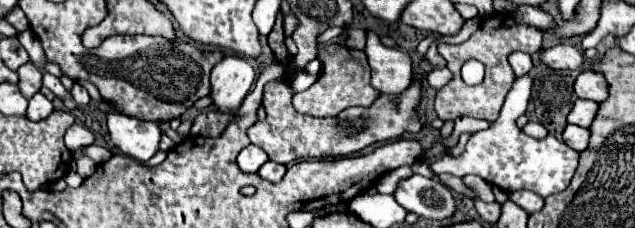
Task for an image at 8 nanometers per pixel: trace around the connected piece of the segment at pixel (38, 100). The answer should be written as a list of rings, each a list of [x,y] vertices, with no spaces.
[[[35,93],[29,99],[29,107],[27,107],[27,117],[31,121],[39,121],[45,119],[49,113],[53,111],[53,103],[43,95],[43,93]]]

